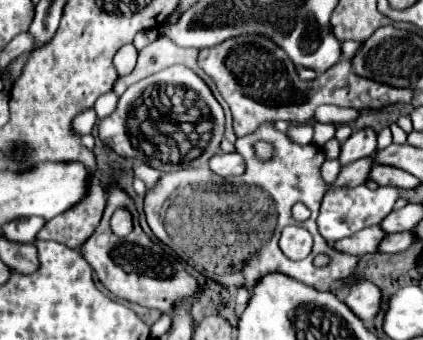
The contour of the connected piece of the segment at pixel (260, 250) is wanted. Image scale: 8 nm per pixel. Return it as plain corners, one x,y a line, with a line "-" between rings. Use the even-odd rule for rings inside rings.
273,122
261,124
253,134
239,138
235,146
247,164
247,170
241,176
221,178
209,168
201,168
167,172
157,180
157,184
145,194
145,214
153,234
169,248
175,248
175,252
203,276
227,288
245,286
251,290
261,276
269,272
285,272
309,286
331,290
327,286
353,274
361,256
339,252
327,244
317,230
319,204
327,192
327,184
321,178
321,164
325,162
323,148
315,144
295,144
287,134
279,132
-
255,140
271,142
275,146
275,158
269,162
257,160
253,152
-
295,202
303,202
311,210
311,218
299,226
305,226
313,236
311,254
299,262
289,260
279,248
281,230
289,224
297,224
291,216
291,206
-
267,216
273,220
273,232
269,240
263,242
263,224
265,220
269,222
-
321,252
331,256
327,268
313,266
313,258

